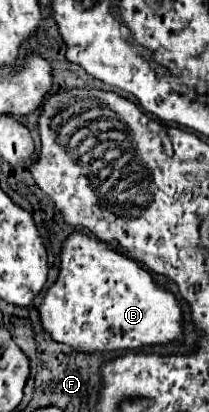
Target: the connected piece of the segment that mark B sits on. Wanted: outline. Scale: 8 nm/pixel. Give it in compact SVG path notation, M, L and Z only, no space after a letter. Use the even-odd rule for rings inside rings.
M73 233L63 243L61 255L61 277L49 287L41 307L41 323L49 331L49 335L67 343L73 349L83 351L117 351L117 349L139 349L143 345L161 345L183 339L181 333L181 307L173 293L157 285L149 271L139 267L133 259L115 253L107 243L101 243L89 235Z

